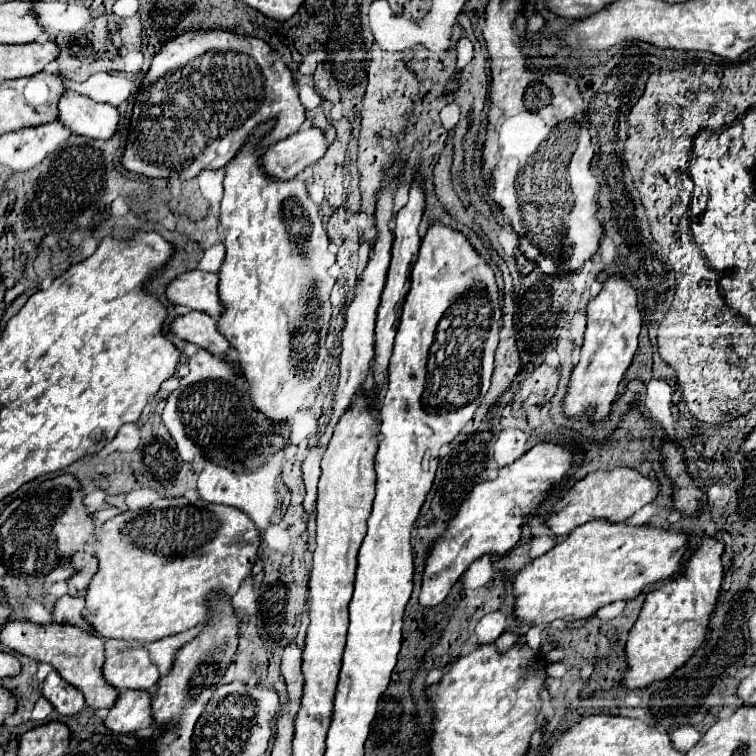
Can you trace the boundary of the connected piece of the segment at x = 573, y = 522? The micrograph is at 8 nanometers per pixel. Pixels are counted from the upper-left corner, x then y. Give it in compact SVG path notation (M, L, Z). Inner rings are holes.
M614 467L610 471L594 471L594 473L588 473L582 481L578 481L554 505L550 517L546 519L546 525L552 529L552 533L556 537L564 537L572 529L580 527L588 521L594 521L594 519L610 519L610 521L618 523L618 521L632 517L638 509L642 509L644 505L654 501L656 495L658 495L658 485L634 469Z

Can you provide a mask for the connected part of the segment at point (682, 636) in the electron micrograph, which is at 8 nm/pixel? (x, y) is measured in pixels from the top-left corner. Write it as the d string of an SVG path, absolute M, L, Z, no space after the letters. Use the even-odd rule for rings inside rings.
M702 537L702 543L692 553L678 579L652 589L642 605L640 617L630 629L626 641L626 655L630 671L624 677L628 689L646 687L652 681L662 681L682 667L692 653L704 643L708 619L716 607L722 583L720 555L724 545L712 537Z

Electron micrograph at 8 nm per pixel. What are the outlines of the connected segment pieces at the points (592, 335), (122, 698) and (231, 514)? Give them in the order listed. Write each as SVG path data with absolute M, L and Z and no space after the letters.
M608 277L600 295L588 305L588 327L580 361L572 371L566 395L562 399L562 413L566 417L586 415L590 423L600 423L608 417L610 405L618 395L618 385L636 353L640 325L642 319L636 305L636 291L628 281L620 277Z
M120 691L114 707L102 721L112 733L136 733L152 723L152 707L148 691Z
M198 503L200 507L200 513L198 509L146 509L146 511L126 511L110 521L106 521L102 527L100 527L100 533L96 535L96 541L98 541L98 547L94 549L96 553L96 559L98 559L98 571L96 575L92 577L92 581L88 583L86 587L86 609L82 611L82 617L88 619L92 625L94 625L94 633L98 637L102 637L104 641L108 639L118 639L118 641L126 641L126 643L152 643L152 641L158 641L162 637L168 637L168 635L178 635L182 631L188 631L200 623L206 623L208 619L208 613L210 613L210 607L208 607L208 599L212 593L220 593L220 595L226 595L226 597L232 597L236 595L240 583L250 575L254 563L256 563L256 557L258 557L258 531L254 527L254 521L244 515L242 511L236 511L234 507L228 507L228 505L206 505L206 503Z

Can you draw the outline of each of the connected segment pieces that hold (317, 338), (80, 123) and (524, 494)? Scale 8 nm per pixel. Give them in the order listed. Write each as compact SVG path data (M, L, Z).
M266 125L254 131L254 137L242 147L230 165L226 165L224 197L220 203L220 225L226 233L226 259L218 271L218 297L224 307L218 319L218 331L230 341L238 353L238 365L248 381L250 399L256 411L262 411L272 425L290 423L302 411L302 387L314 379L322 367L326 349L326 335L330 325L330 291L334 279L328 269L334 265L336 255L328 249L328 237L322 227L318 205L306 193L304 181L274 181L258 167L260 153L254 149Z
M66 89L58 101L58 121L76 135L110 139L116 133L118 111L108 103L96 103L86 95Z
M538 443L512 465L502 467L494 481L474 485L474 489L462 501L458 513L448 521L446 531L430 545L418 603L422 607L442 603L470 563L482 555L506 555L518 543L520 527L526 517L546 499L552 485L558 485L564 479L570 465L572 453L564 447L564 443Z

